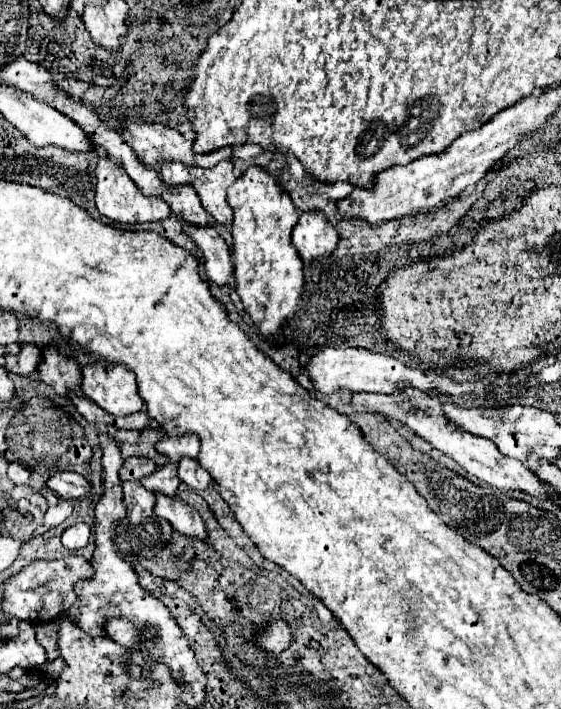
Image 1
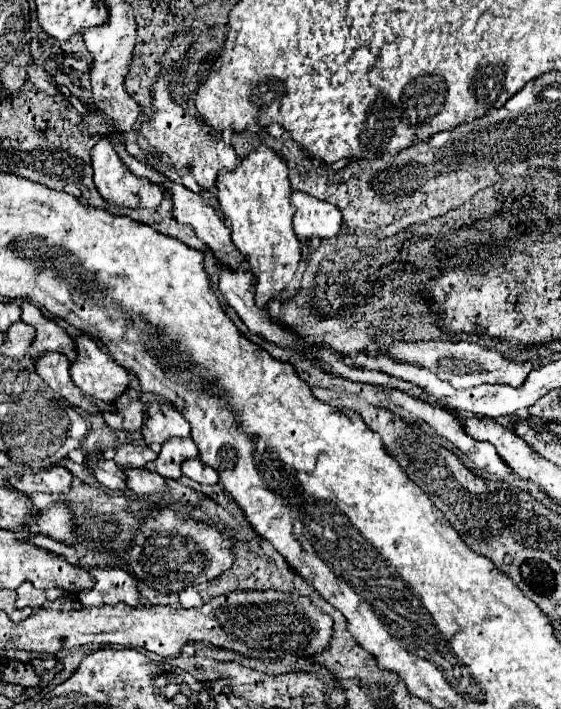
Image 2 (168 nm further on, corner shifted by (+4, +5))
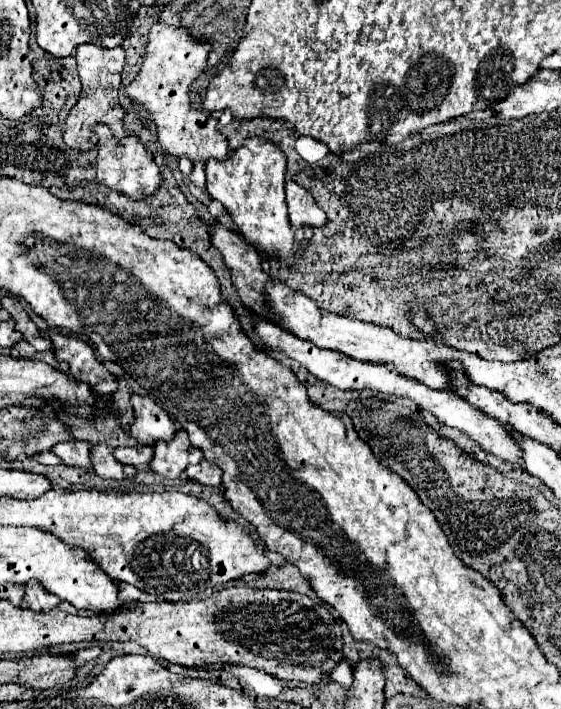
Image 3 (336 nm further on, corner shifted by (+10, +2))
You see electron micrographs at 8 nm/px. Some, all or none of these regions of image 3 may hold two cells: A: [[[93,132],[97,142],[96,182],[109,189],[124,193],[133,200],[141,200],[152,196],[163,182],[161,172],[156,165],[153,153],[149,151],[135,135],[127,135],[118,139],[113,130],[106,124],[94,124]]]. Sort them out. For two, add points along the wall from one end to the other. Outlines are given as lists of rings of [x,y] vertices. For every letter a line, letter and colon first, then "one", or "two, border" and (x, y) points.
A: one

